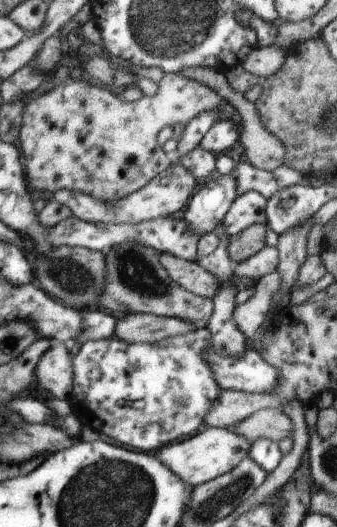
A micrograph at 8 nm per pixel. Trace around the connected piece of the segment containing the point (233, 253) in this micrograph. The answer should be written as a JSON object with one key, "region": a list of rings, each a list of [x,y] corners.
{"region":[[[251,224],[239,234],[230,236],[227,245],[229,260],[232,260],[234,264],[243,262],[259,252],[265,246],[266,230],[266,225]]]}

